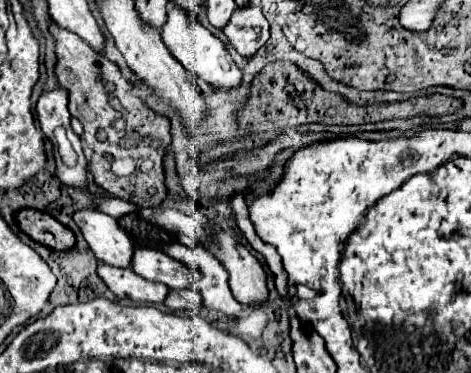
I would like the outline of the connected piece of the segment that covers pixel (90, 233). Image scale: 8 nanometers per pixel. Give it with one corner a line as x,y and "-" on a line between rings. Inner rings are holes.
81,210
73,214
73,220
81,228
81,234
87,240
89,248
101,262
129,268
135,248
129,236
119,228
115,218
97,210

